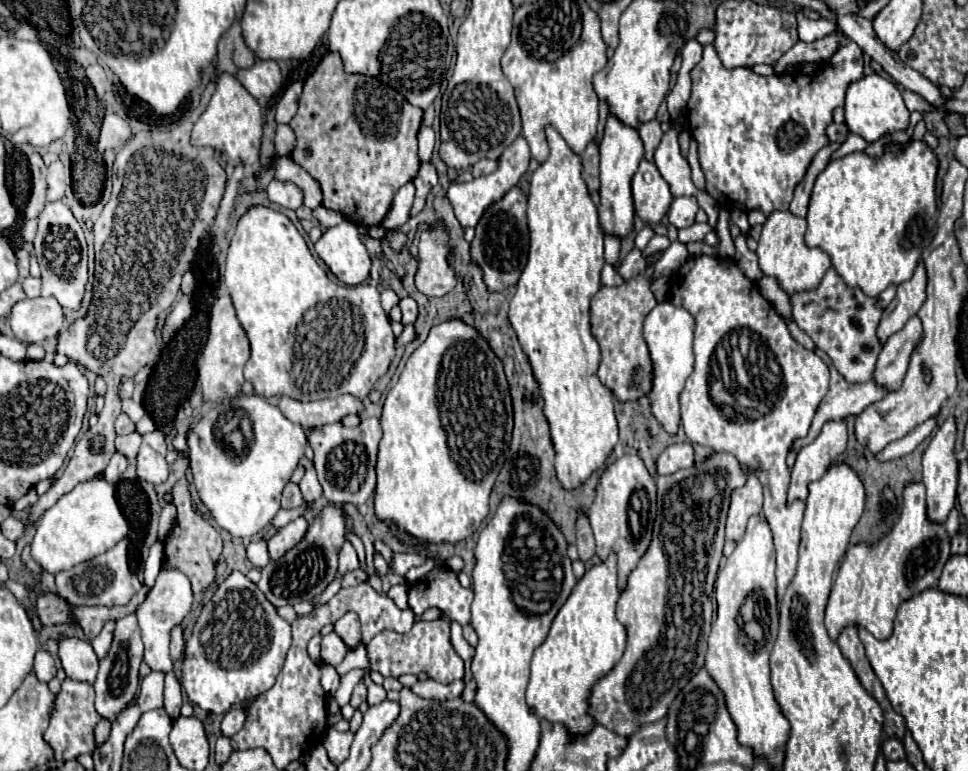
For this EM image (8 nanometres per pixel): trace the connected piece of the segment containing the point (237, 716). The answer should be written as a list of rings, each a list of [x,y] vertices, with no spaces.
[[[232,709],[224,715],[222,719],[222,735],[232,737],[234,733],[238,733],[246,723],[246,709]]]

